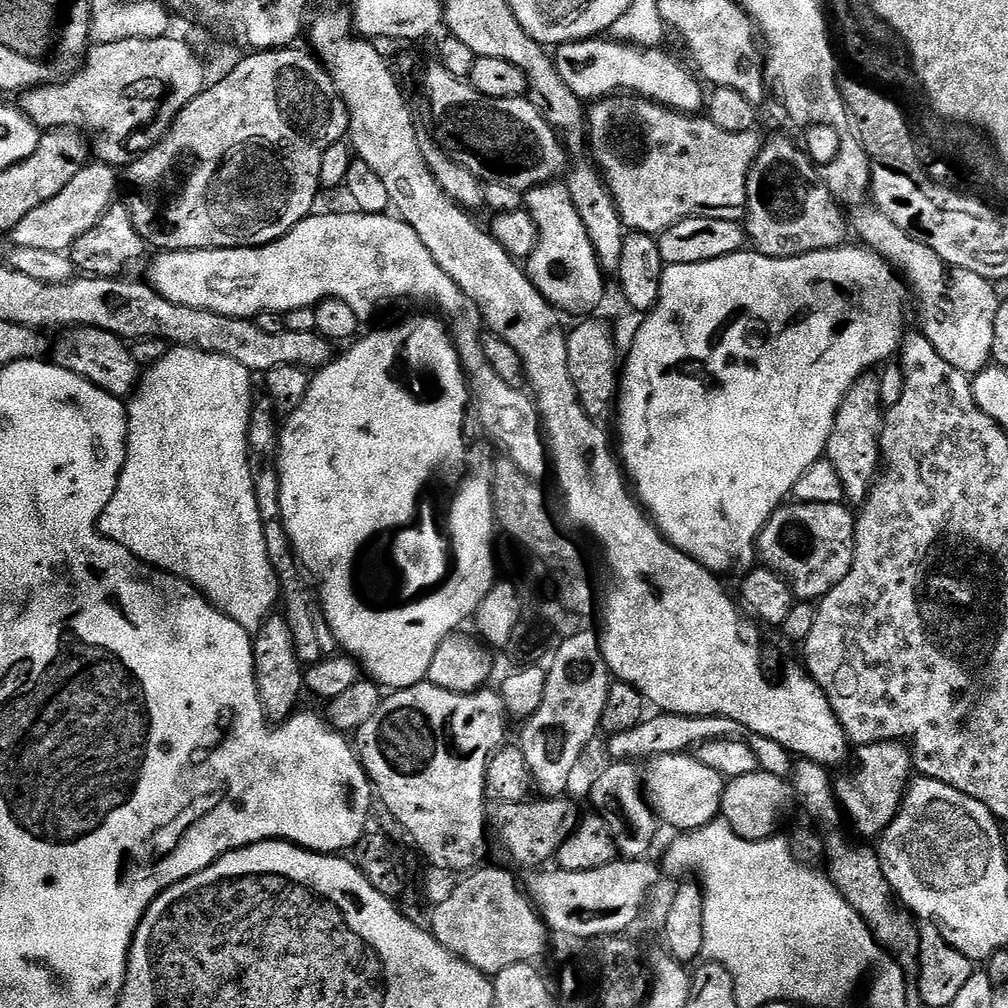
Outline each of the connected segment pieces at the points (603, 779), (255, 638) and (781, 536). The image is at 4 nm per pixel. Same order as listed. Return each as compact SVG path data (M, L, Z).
M612 762L592 784L592 804L595 815L601 816L614 834L617 853L625 860L639 860L649 855L656 840L658 821L645 797L642 772L632 762Z
M269 614L264 623L255 629L252 636L252 653L254 654L254 670L260 701L264 714L273 725L283 724L289 716L297 711L296 703L300 695L305 695L304 668L298 662L296 651L292 646L290 632L283 615Z
M785 502L765 522L758 537L758 556L763 567L773 572L792 588L793 597L804 602L816 602L827 594L846 574L856 553L856 521L853 513L847 512L844 504L802 504Z

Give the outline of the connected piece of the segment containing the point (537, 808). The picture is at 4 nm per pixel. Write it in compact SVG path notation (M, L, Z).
M529 798L521 804L496 804L490 816L490 844L499 863L513 869L540 870L555 861L556 851L570 838L582 819L582 811L569 798Z

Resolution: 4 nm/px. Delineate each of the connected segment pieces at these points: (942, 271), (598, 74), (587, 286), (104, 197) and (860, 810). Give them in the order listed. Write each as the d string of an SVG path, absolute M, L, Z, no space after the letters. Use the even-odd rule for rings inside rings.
M874 206L867 207L858 209L856 217L851 217L851 227L855 235L856 232L860 235L859 243L863 247L878 253L902 274L911 299L914 304L916 300L916 308L920 311L919 331L924 333L930 346L934 346L954 370L969 378L989 367L994 318L1002 301L1000 296L996 297L997 285L971 270L949 268L945 260L930 250L930 246L922 246L922 242L913 240L906 230L898 230L898 226Z
M593 38L559 45L555 49L554 59L562 82L566 82L566 86L570 86L570 90L574 90L574 94L585 102L595 102L617 94L631 94L645 96L663 108L685 114L699 113L706 104L706 92L700 89L701 81L660 48L634 48L631 44L617 44L611 38Z
M562 182L542 184L529 189L523 197L525 211L534 218L537 233L537 247L524 262L528 277L549 304L563 315L570 314L576 316L575 318L584 318L595 313L592 311L601 304L606 292L604 282L606 274L600 265L600 259L597 258L593 243L590 242L590 236L586 233L586 226L583 225L578 210L574 208L567 185Z
M89 162L84 165L83 170L74 174L62 194L54 194L50 202L42 202L35 210L30 210L18 226L14 226L10 233L11 242L18 248L29 248L30 250L54 250L55 252L68 252L82 234L94 230L94 226L106 214L106 210L112 207L114 197L118 192L118 172L108 164Z
M883 740L878 744L861 744L855 749L856 773L835 781L835 793L843 815L856 823L864 836L879 837L888 823L896 816L900 803L908 793L913 775L912 753L907 743L898 740Z

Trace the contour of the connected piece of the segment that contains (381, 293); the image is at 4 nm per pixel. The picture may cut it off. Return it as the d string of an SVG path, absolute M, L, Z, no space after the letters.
M351 211L307 216L305 220L298 222L298 226L294 226L294 230L261 248L161 251L148 268L146 283L158 294L162 294L162 298L178 306L190 306L194 310L206 310L239 320L252 320L267 312L291 314L303 308L315 308L322 301L331 299L346 302L346 306L350 306L350 310L354 310L354 314L362 322L368 322L371 316L379 314L380 308L395 300L417 300L420 304L433 304L437 308L435 311L446 318L450 325L456 351L464 365L464 375L468 378L474 412L475 415L476 412L480 415L485 434L504 451L501 453L510 462L514 462L514 466L518 466L518 470L522 470L522 474L526 474L531 480L543 481L543 476L549 475L550 461L536 401L524 388L506 386L506 382L484 355L482 335L480 336L482 321L466 293L456 285L454 278L450 278L450 274L446 274L446 270L442 270L442 266L438 266L438 262L434 262L434 254L430 254L430 250L422 246L422 238L418 238L418 234L414 234L411 226L399 216Z

